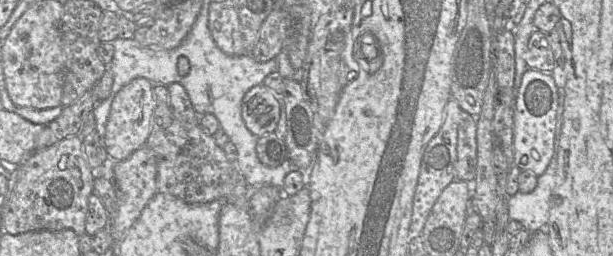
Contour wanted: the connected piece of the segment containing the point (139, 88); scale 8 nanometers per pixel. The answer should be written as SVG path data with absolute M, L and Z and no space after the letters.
M135 78L114 97L106 125L105 149L111 161L127 159L134 151L146 145L156 107L154 84L146 78Z

